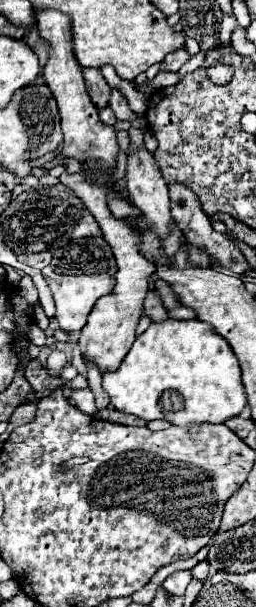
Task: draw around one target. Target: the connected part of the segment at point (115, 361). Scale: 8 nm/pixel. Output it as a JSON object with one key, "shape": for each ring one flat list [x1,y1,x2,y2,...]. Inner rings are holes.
{"shape":[[81,171,75,175,61,175,61,183,71,187,77,193,77,197,85,203,85,207,91,211,91,215,101,227,105,241,111,245,115,261,117,261,117,273,115,273,117,283,113,291,95,303,89,315,89,321,79,335,79,347,81,347,85,363,95,363,99,371,105,373,105,371,119,369,125,353,131,349,135,341,135,327,143,315,143,299,149,291,149,277,155,273,155,265,139,253,139,241,141,241,139,231,135,231,131,225,111,215,107,207,107,193,113,185,95,185,85,175,87,171]]}

